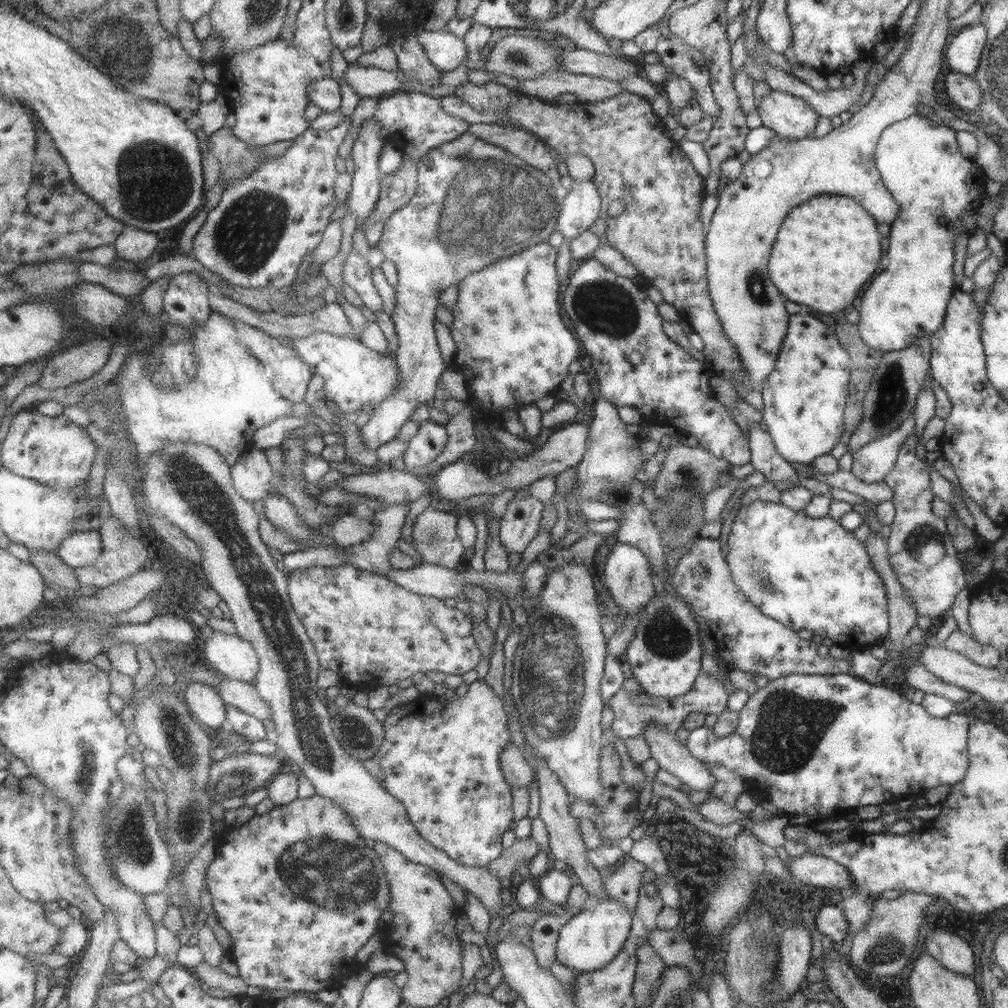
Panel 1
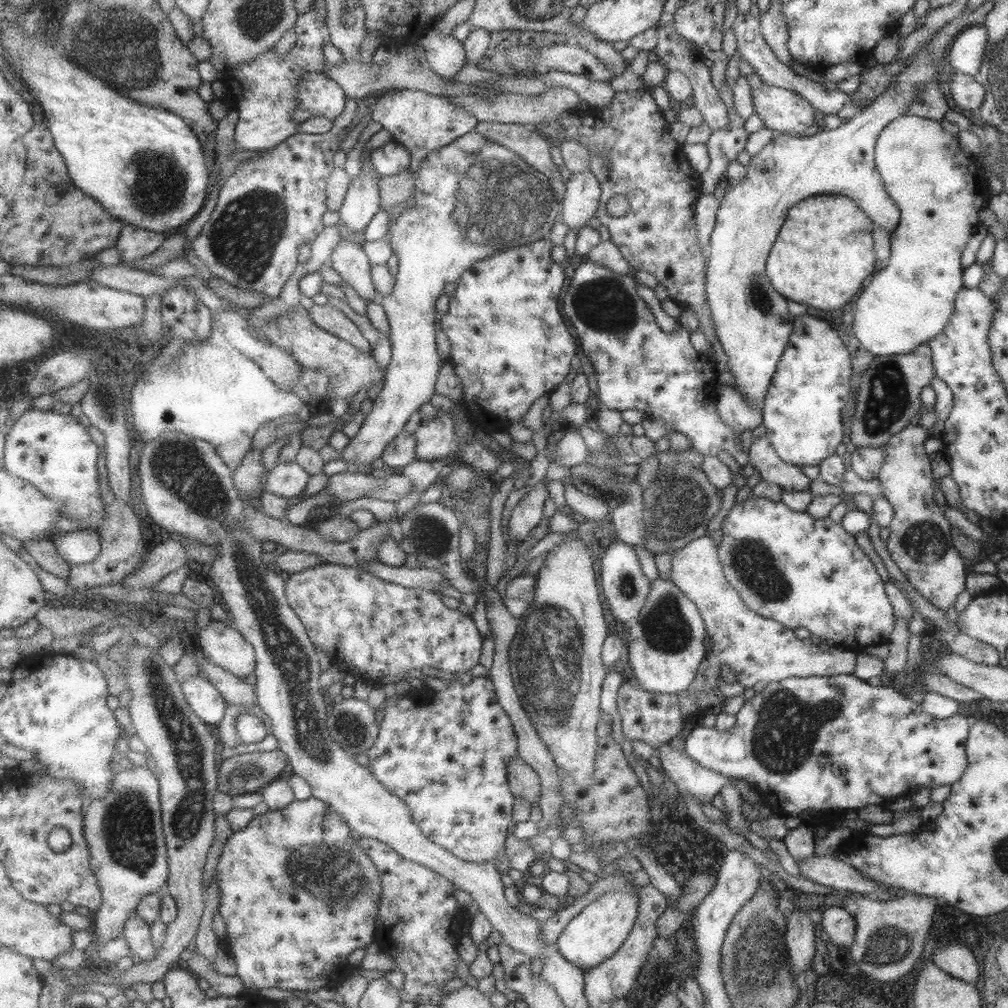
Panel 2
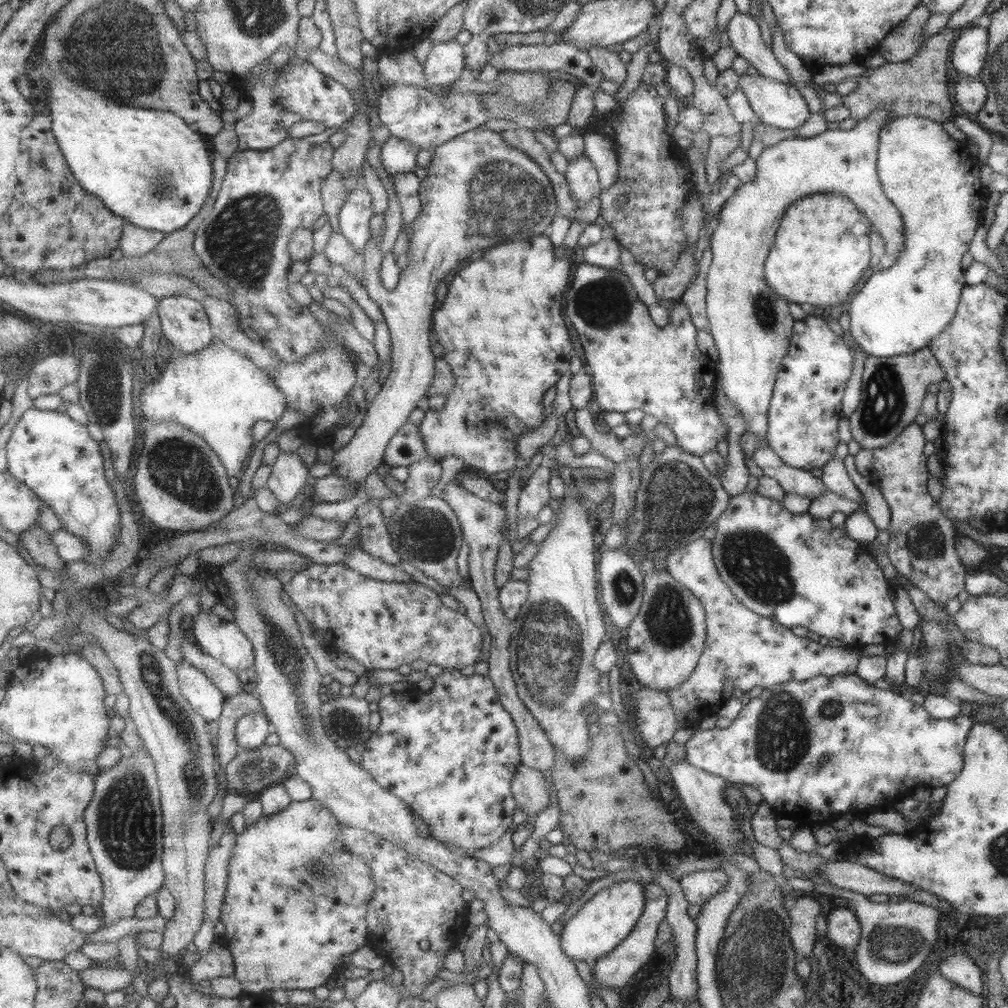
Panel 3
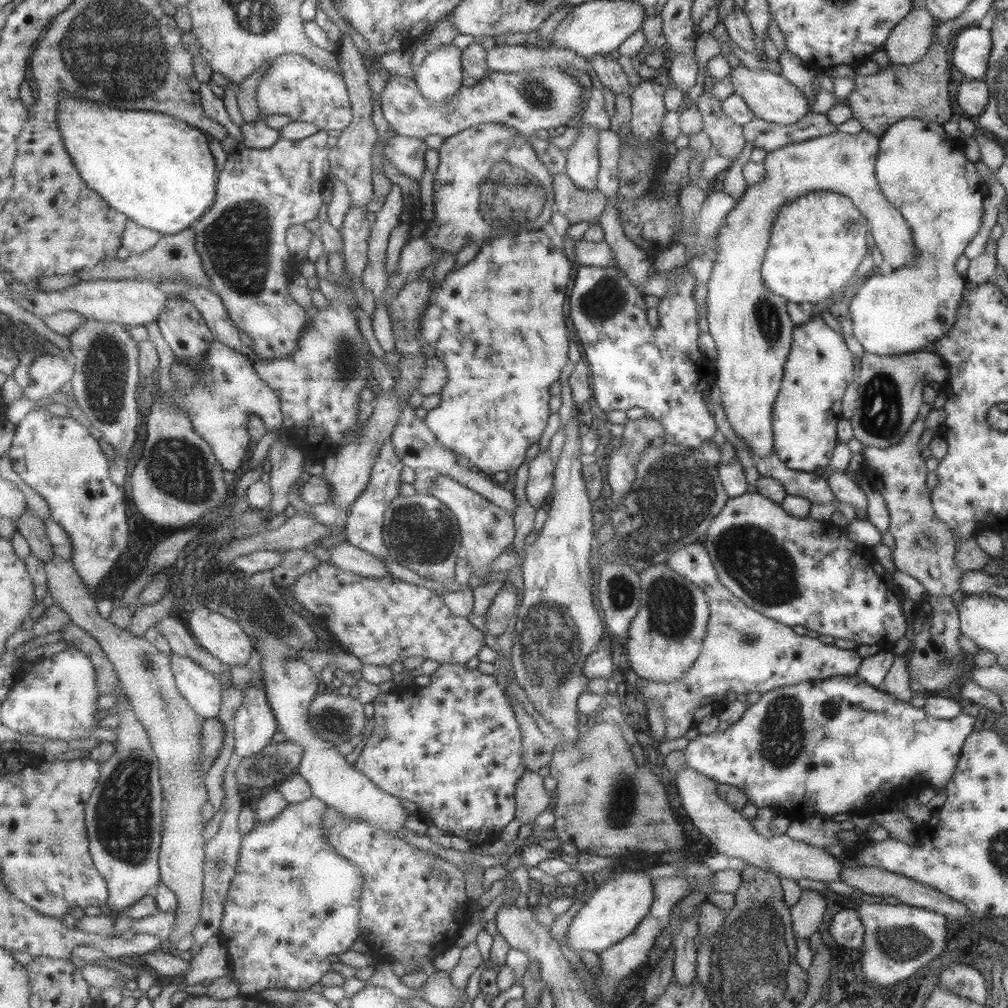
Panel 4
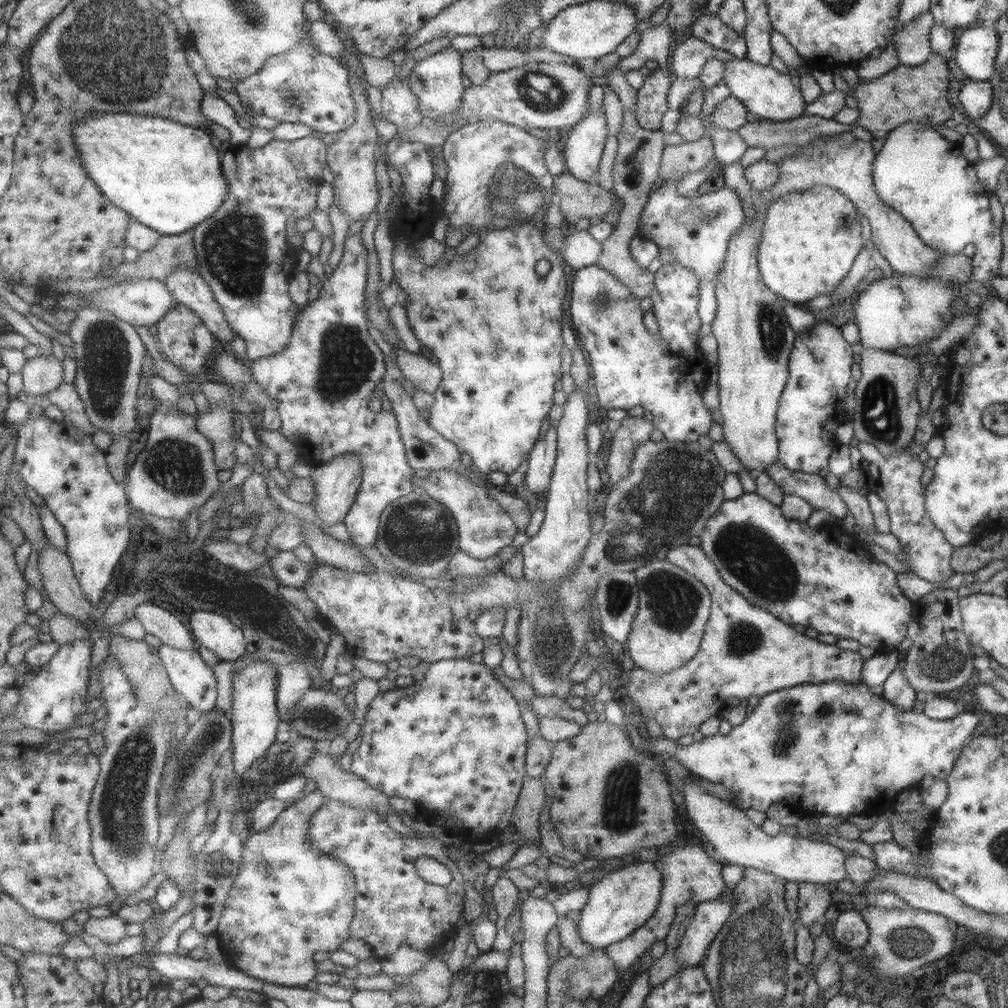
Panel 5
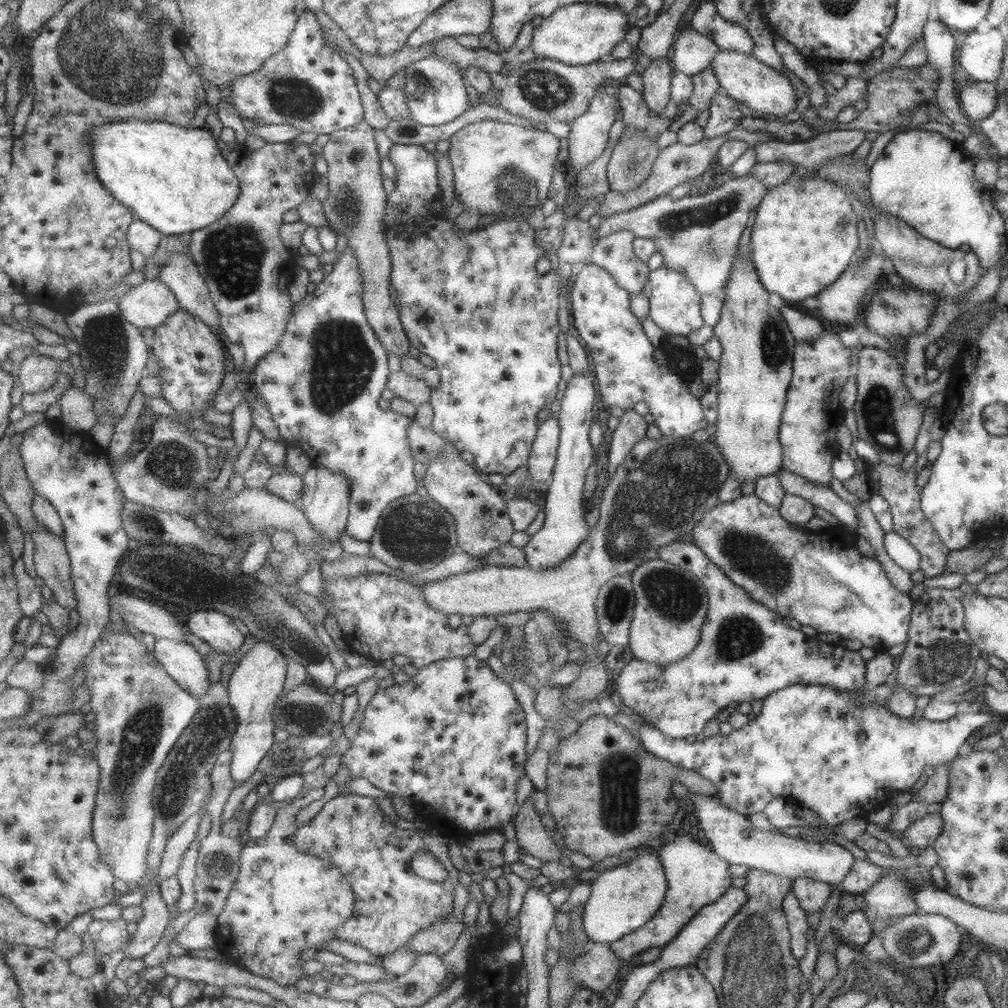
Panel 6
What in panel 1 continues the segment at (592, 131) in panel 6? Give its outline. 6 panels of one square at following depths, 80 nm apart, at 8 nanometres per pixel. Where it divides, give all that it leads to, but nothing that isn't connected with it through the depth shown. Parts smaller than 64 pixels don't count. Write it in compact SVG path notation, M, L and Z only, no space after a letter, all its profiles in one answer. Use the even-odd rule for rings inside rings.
M591 179L574 181L572 186L558 216L558 230L570 241L586 232L601 211L601 198Z

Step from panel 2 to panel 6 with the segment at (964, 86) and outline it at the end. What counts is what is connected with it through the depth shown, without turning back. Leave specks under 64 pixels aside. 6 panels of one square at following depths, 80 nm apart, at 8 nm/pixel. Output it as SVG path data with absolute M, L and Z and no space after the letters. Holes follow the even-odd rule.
M975 81L973 86L967 86L959 91L958 104L960 110L965 112L965 117L976 123L994 111L995 97L994 83Z

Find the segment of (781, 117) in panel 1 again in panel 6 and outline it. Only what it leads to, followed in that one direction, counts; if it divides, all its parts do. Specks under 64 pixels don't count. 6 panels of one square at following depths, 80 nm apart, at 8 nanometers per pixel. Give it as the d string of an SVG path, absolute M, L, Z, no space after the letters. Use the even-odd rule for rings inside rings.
M719 49L709 65L714 70L720 90L756 114L773 114L779 118L795 110L798 98L786 75L755 60L751 55Z

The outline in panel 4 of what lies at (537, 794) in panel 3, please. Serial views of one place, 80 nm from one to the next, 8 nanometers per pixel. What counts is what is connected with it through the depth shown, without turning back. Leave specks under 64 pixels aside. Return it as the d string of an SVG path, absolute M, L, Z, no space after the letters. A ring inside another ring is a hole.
M527 769L518 782L515 789L517 800L516 818L521 823L533 823L541 815L541 812L549 809L552 794L543 787L543 776L539 776L537 771Z

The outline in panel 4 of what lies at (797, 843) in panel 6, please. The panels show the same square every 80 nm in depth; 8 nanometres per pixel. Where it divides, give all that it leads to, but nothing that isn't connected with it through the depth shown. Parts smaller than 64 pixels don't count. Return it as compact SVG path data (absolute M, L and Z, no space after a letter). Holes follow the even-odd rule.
M684 764L674 776L674 785L681 798L684 813L696 830L711 842L716 853L740 858L748 865L771 872L779 878L791 878L795 881L808 879L825 883L838 880L842 863L837 863L826 848L795 841L785 834L769 840L757 835L751 822L719 797L716 791L717 781L712 781Z

